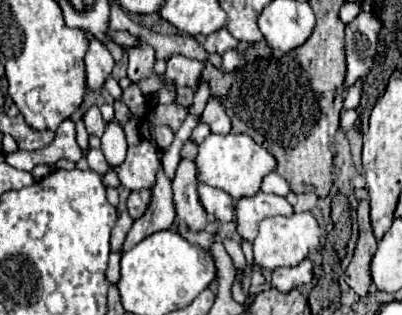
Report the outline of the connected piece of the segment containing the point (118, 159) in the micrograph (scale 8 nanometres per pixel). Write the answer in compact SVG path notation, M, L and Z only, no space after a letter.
M114 118L112 122L106 124L106 130L102 134L102 152L110 164L110 168L122 164L122 160L126 158L126 136L122 126L118 124L118 120Z

